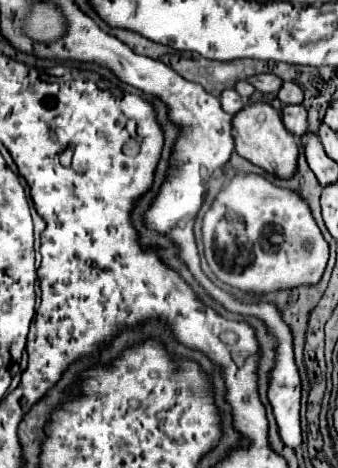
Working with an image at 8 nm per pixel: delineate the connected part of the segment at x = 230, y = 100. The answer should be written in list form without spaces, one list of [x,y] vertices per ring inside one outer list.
[[[233,88],[223,90],[223,92],[221,92],[221,96],[219,96],[219,102],[221,102],[223,110],[225,110],[225,112],[229,112],[229,114],[235,114],[235,110],[241,110],[241,108],[245,106],[245,102],[241,100],[241,96],[239,96]]]

